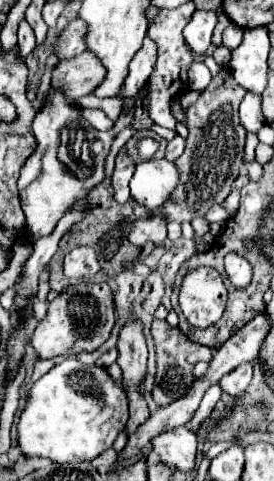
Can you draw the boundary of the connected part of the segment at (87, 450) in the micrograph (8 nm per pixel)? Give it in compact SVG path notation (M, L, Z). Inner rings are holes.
M67 358L41 376L31 392L19 420L19 446L27 458L39 456L53 462L91 462L111 448L129 418L127 396L105 368L85 366Z

